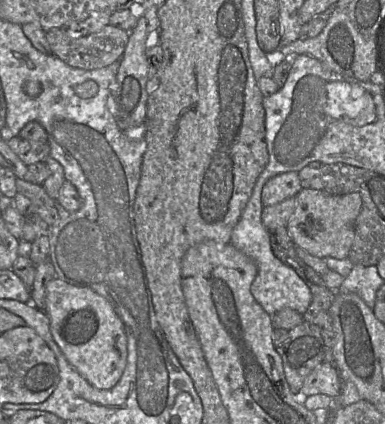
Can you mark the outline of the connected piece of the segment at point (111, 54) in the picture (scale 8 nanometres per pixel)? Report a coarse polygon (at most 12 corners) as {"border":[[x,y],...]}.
{"border":[[108,24],[86,36],[46,31],[56,56],[94,70],[119,61],[129,33]]}

